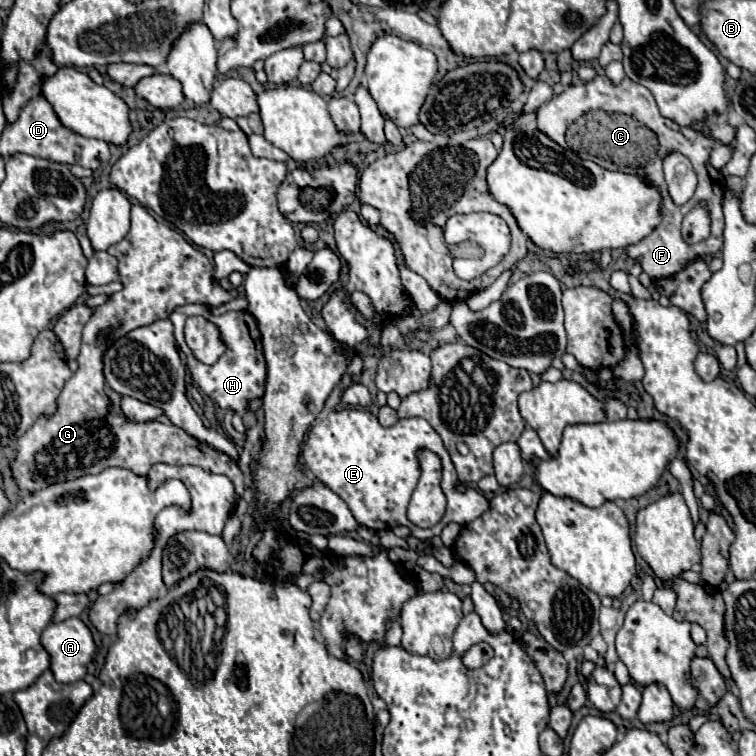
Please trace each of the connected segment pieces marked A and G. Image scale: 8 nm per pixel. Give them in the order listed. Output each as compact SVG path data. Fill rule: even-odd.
M80 618L50 624L42 632L42 646L50 654L50 670L56 682L78 682L86 674L86 664L94 656L94 640Z
M134 204L132 206L132 228L126 234L126 238L114 246L108 248L108 252L118 260L118 274L120 274L120 282L124 284L124 288L116 294L108 296L108 302L94 308L94 314L90 316L88 324L84 326L84 338L82 338L82 350L78 355L78 370L72 374L72 378L64 384L56 404L56 412L46 416L42 414L34 426L18 440L18 454L12 462L12 470L14 470L14 478L18 482L20 488L24 490L42 490L44 486L50 486L52 482L64 482L64 480L72 480L72 478L80 478L86 474L100 474L102 470L110 468L110 466L120 466L120 468L128 468L138 476L146 476L152 464L164 462L164 464L172 464L172 466L184 466L184 464L192 464L192 466L200 466L206 472L212 474L226 474L234 486L236 486L236 494L242 496L244 494L244 474L238 468L238 464L228 458L224 452L218 452L214 448L210 448L208 444L200 444L196 438L192 438L190 434L186 434L182 428L174 426L174 424L162 424L158 420L154 422L128 422L124 416L108 416L108 396L104 394L104 354L106 350L112 346L114 338L110 336L126 336L128 332L152 324L160 318L168 318L170 312L176 306L188 304L188 302L204 302L204 304L224 304L230 302L236 296L234 292L226 292L222 290L222 286L218 282L214 282L214 266L210 264L210 260L198 250L194 248L190 242L184 240L182 234L174 232L172 228L168 228L166 224L154 220L154 216L142 206L142 204Z

